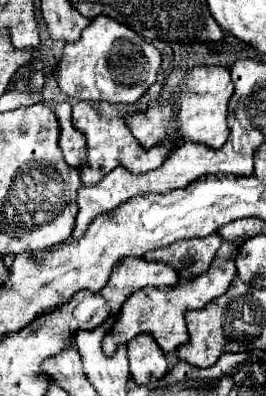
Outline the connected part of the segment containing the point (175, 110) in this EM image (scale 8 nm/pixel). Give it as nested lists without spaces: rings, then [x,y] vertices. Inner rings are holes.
[[[197,66],[181,74],[173,72],[173,76],[169,76],[169,84],[165,84],[165,92],[161,92],[161,96],[149,104],[147,112],[129,116],[129,128],[145,148],[151,148],[165,138],[165,124],[169,124],[169,120],[177,120],[181,138],[191,142],[205,142],[211,148],[221,148],[229,136],[227,116],[231,96],[233,80],[227,68]]]

